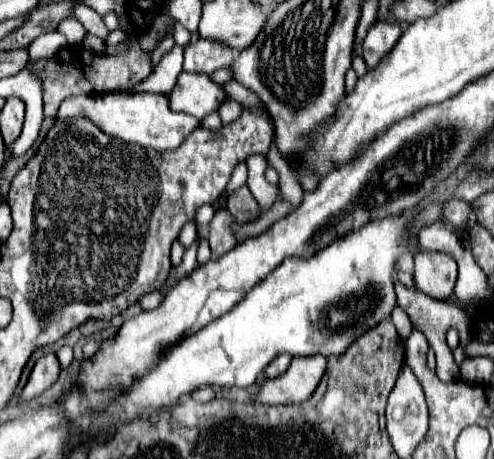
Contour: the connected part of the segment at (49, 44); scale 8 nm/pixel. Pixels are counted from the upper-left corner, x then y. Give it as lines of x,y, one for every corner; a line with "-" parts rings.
58,31
52,33
44,33
38,39
34,39
28,45
28,55
30,55
30,63
34,63
40,57
52,57
52,53
58,53
60,49
64,49
68,45
66,37
60,35

